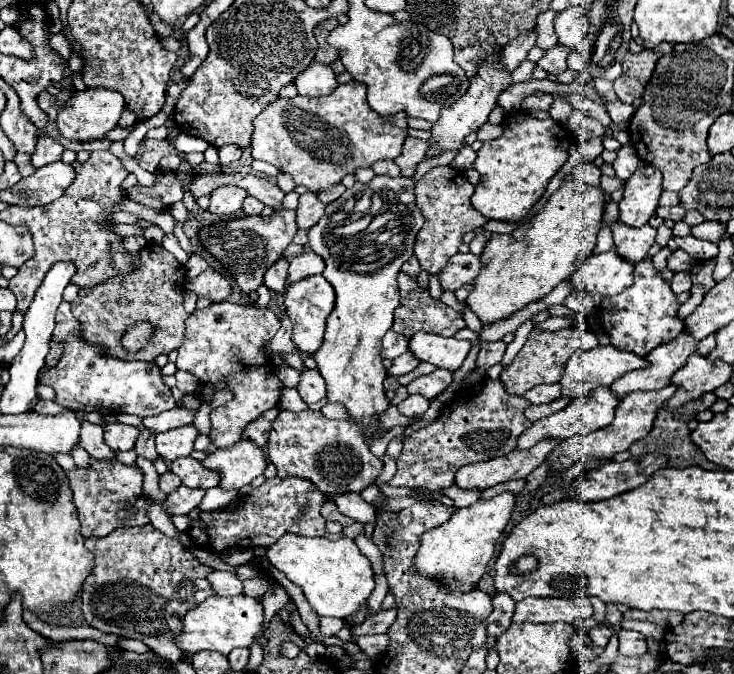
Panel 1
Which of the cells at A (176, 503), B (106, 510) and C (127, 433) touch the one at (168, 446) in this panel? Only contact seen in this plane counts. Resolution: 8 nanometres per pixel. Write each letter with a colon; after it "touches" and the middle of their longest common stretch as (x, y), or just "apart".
A: apart
B: apart
C: apart

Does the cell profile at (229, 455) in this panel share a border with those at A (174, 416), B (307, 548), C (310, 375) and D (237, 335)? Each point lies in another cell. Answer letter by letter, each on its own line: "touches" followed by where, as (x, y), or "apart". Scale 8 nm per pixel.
A: apart
B: apart
C: apart
D: touches (232, 445)

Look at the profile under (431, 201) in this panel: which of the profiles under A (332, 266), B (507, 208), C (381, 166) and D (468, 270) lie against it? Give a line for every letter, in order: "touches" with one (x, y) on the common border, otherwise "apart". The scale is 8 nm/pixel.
A: touches (422, 216)
B: touches (474, 207)
C: apart
D: touches (447, 262)

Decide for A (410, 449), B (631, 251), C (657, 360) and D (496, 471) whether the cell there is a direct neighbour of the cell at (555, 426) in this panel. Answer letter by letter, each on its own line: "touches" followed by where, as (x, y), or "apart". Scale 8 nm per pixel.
A: touches (520, 434)
B: apart
C: touches (614, 392)
D: touches (537, 442)

